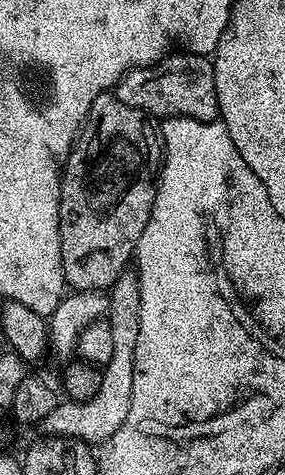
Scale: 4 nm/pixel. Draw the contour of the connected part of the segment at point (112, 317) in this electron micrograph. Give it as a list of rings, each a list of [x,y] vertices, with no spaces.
[[[127,270],[119,276],[108,290],[110,310],[108,323],[112,330],[112,358],[102,368],[100,391],[96,398],[87,400],[66,400],[59,402],[56,410],[48,414],[40,425],[46,436],[68,436],[71,440],[81,440],[87,446],[105,444],[128,418],[132,406],[132,378],[134,377],[134,355],[136,354],[136,334],[140,314],[140,290],[138,278],[133,271]]]

